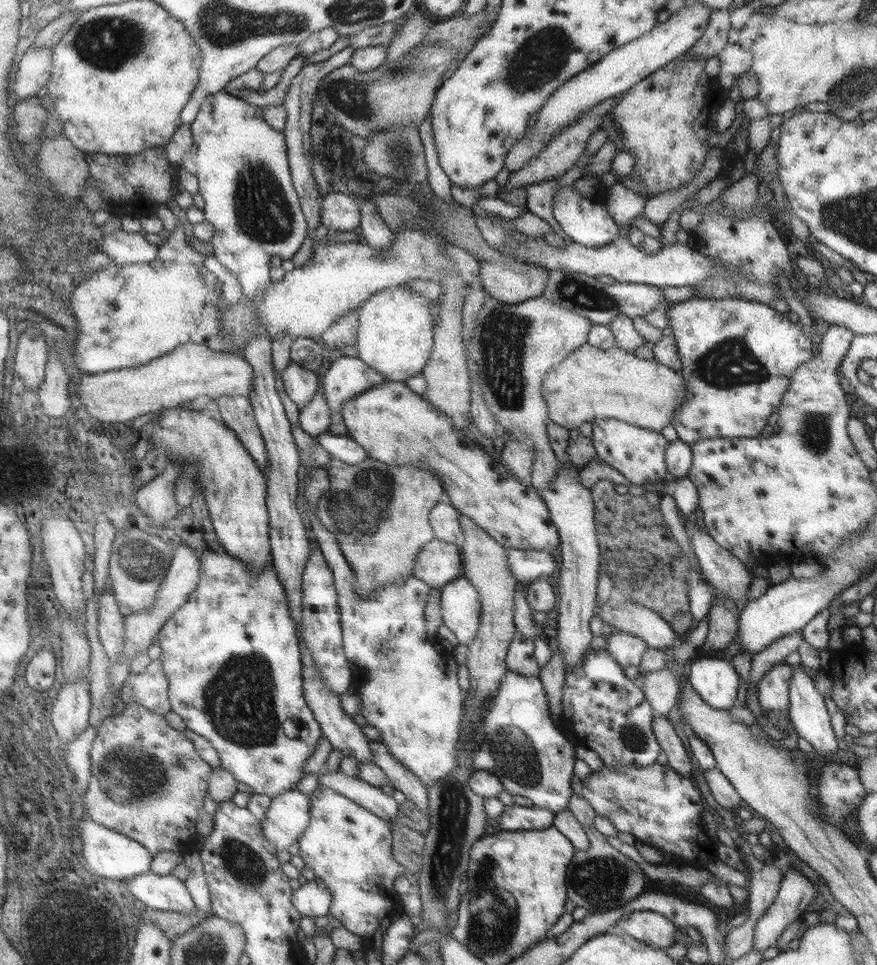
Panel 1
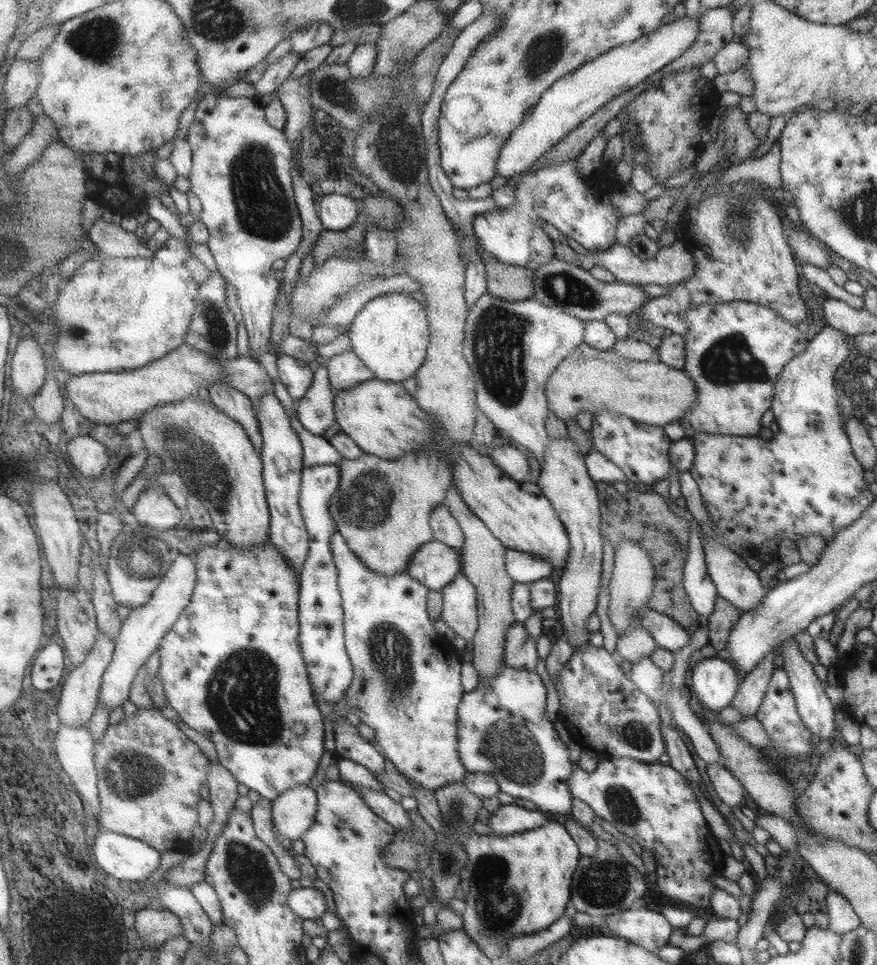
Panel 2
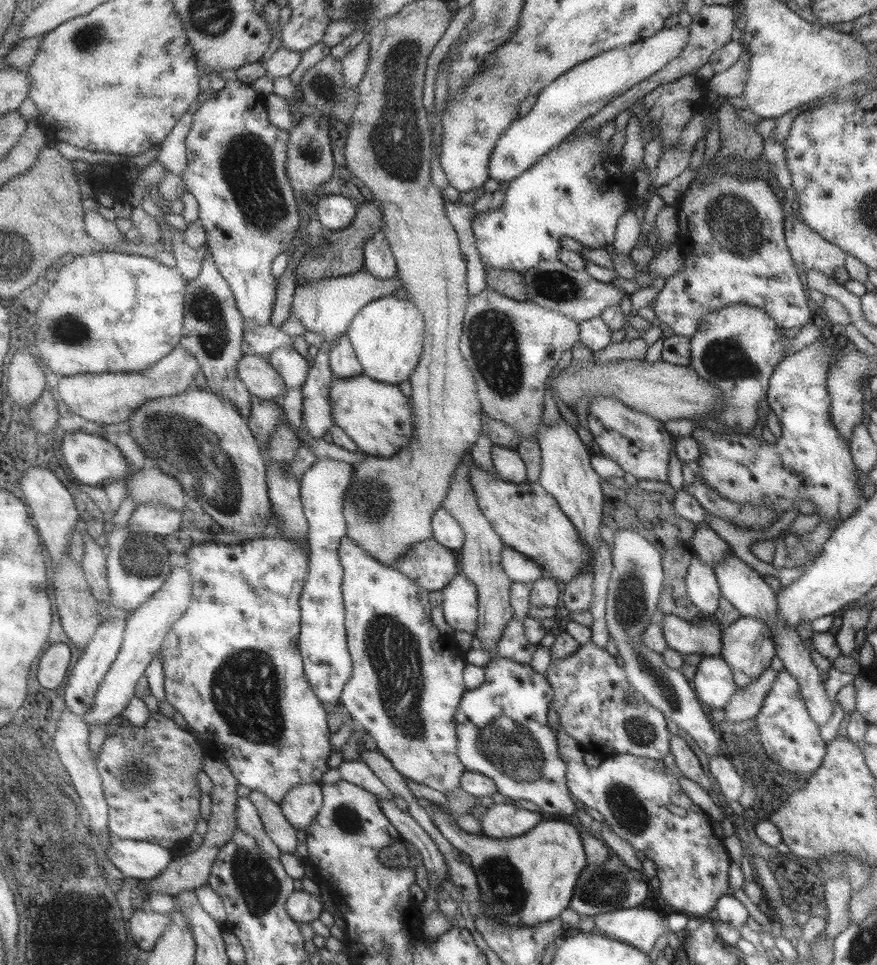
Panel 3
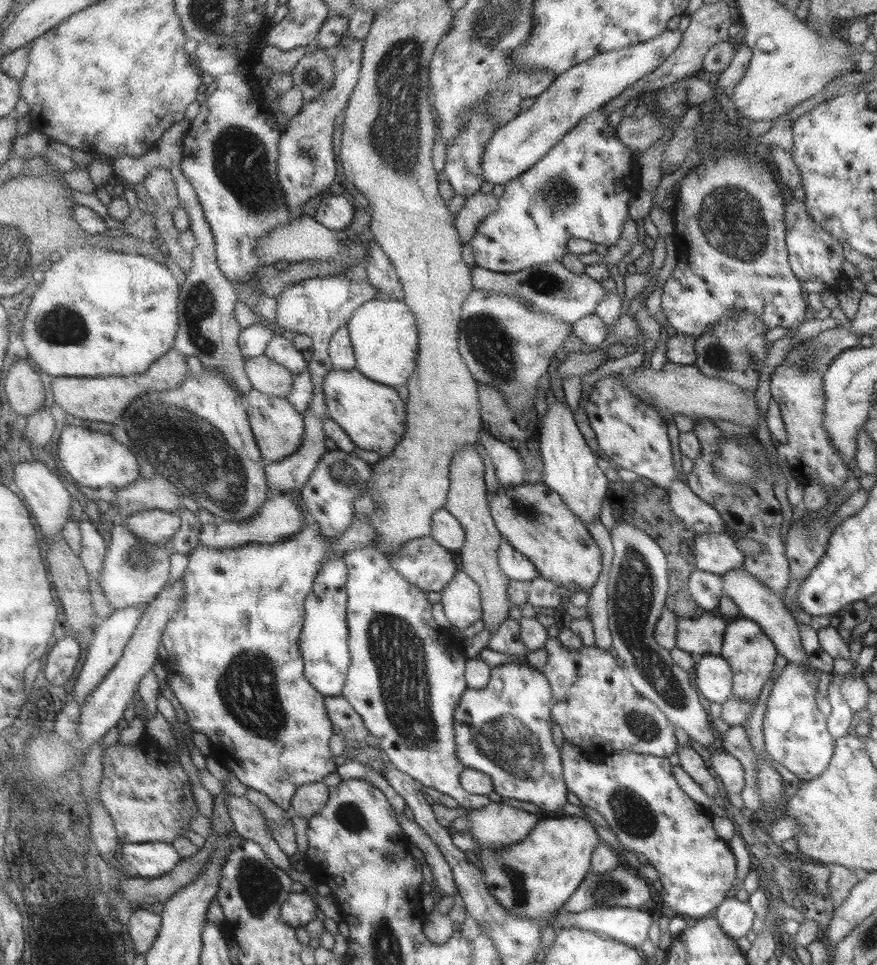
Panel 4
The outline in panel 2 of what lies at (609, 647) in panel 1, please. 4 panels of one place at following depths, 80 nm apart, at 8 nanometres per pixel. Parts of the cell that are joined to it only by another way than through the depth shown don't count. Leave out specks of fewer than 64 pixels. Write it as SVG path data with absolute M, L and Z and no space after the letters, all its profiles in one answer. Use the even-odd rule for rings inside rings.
M639 626L629 629L623 633L615 643L614 654L618 660L625 662L635 662L642 656L648 656L658 646L650 637L650 632Z

